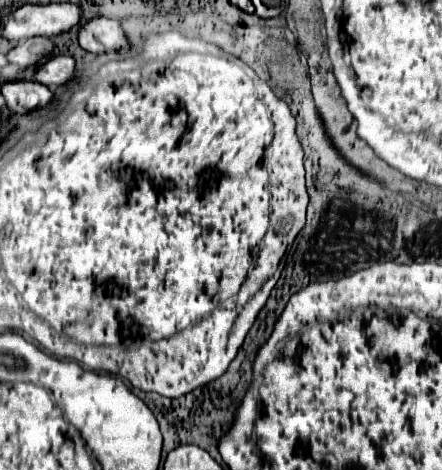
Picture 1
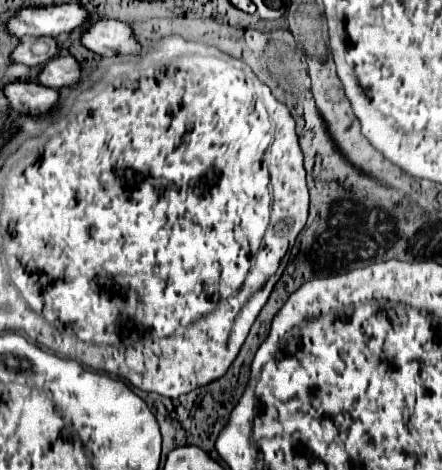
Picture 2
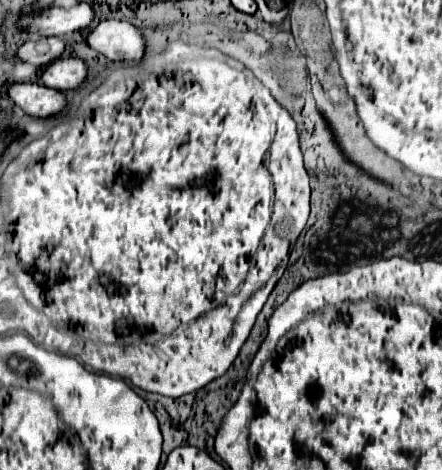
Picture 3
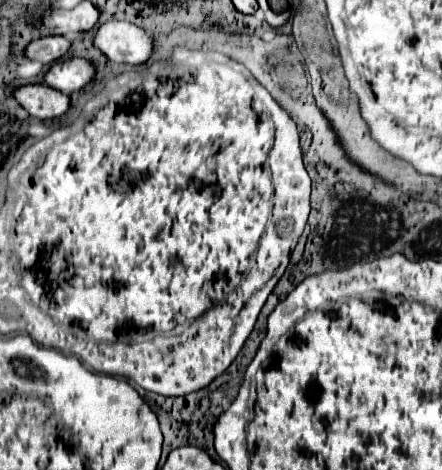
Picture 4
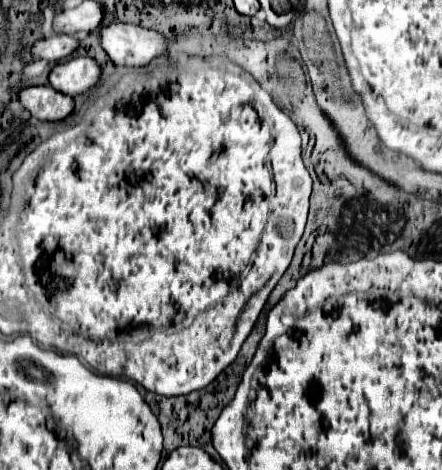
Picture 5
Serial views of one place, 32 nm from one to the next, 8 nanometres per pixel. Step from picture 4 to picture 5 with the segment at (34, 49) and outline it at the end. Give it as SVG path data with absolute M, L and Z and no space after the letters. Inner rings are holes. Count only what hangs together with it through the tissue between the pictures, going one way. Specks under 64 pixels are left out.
M54 34L50 38L34 42L32 48L30 48L30 54L34 58L56 62L56 60L62 60L62 58L70 56L76 50L76 46L78 46L76 38L66 36L66 34Z

